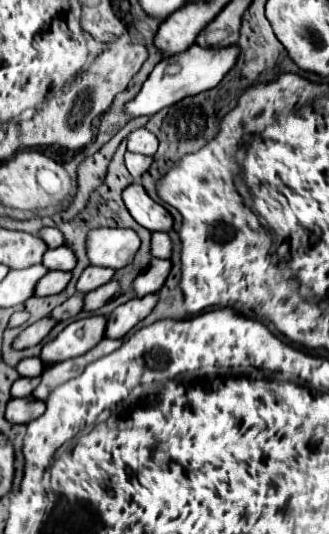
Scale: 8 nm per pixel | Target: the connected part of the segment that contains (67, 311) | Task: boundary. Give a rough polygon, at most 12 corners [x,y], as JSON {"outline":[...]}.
{"outline":[[74,294],[50,314],[68,320],[84,310],[84,294]]}

